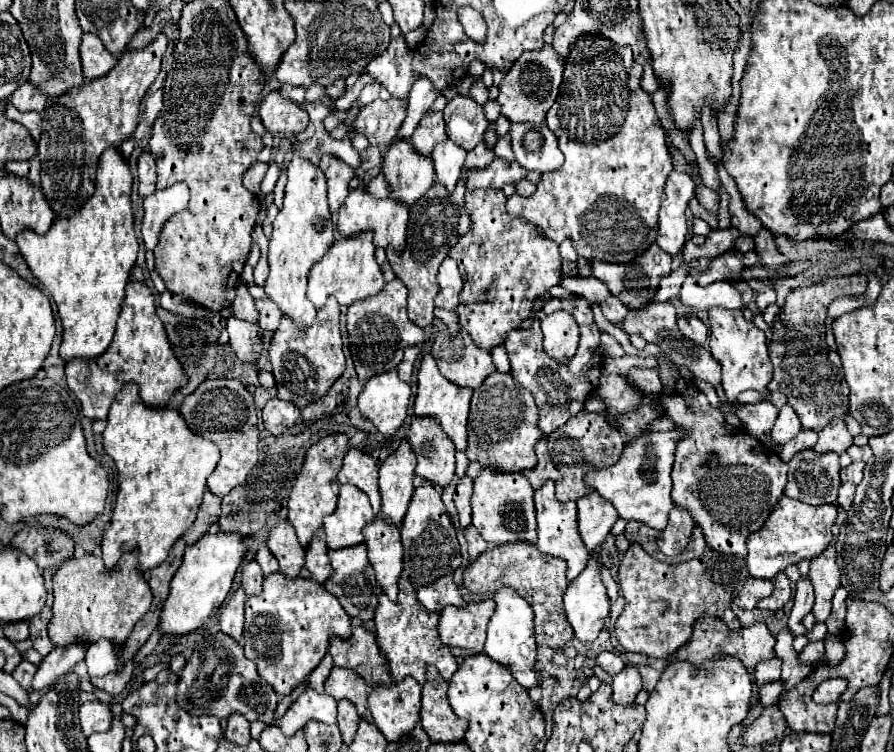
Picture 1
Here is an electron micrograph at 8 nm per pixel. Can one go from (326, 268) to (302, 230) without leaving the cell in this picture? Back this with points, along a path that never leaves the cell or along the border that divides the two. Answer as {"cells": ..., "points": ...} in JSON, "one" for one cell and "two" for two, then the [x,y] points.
{"cells":"two","points":[[318,310],[307,297],[309,273],[311,267],[327,254],[327,251],[329,251],[335,241]]}

